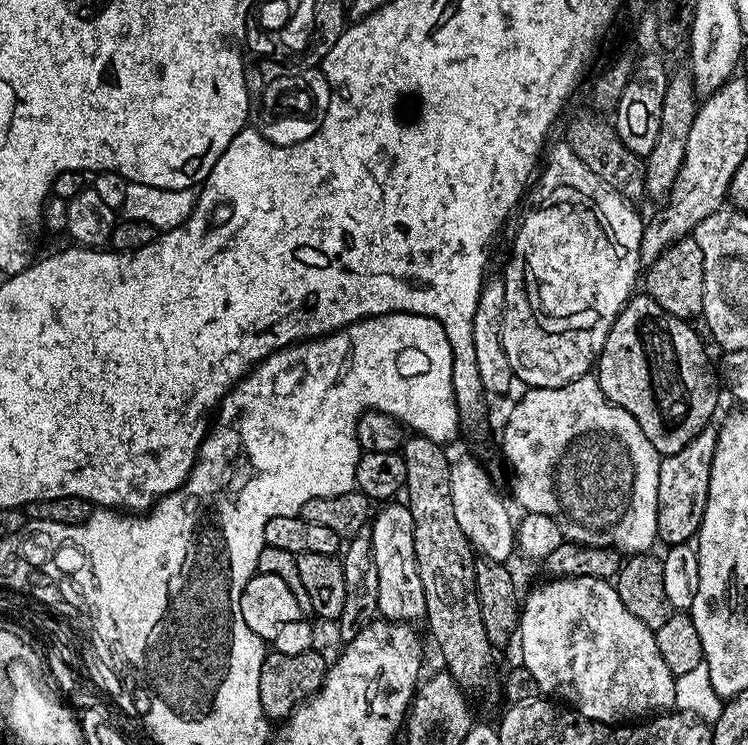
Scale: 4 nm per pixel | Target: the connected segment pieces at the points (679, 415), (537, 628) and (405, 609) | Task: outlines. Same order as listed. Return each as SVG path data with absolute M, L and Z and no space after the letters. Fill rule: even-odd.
M647 294L633 295L618 314L600 351L598 367L594 372L600 381L602 394L606 394L609 402L626 410L626 414L630 414L634 422L642 426L642 434L650 438L650 446L654 446L661 457L678 454L686 442L693 440L703 428L709 427L713 423L716 403L720 400L721 385L718 383L717 369L716 372L712 369L708 352L692 327L689 321L674 318L674 314L666 314L666 310L662 310L662 306L658 306L658 302L654 302L654 298Z
M589 576L545 581L523 597L518 629L520 656L524 659L522 667L534 674L534 682L538 682L541 693L567 702L587 720L609 726L667 713L676 702L676 677L666 662L662 662L662 654L658 654L655 631L638 622L638 618L622 606L615 583Z
M388 502L381 508L384 509L377 516L375 513L370 520L373 528L374 559L378 566L379 615L389 622L423 621L426 617L426 594L422 590L422 578L414 554L414 518L410 514L407 503L404 502Z

